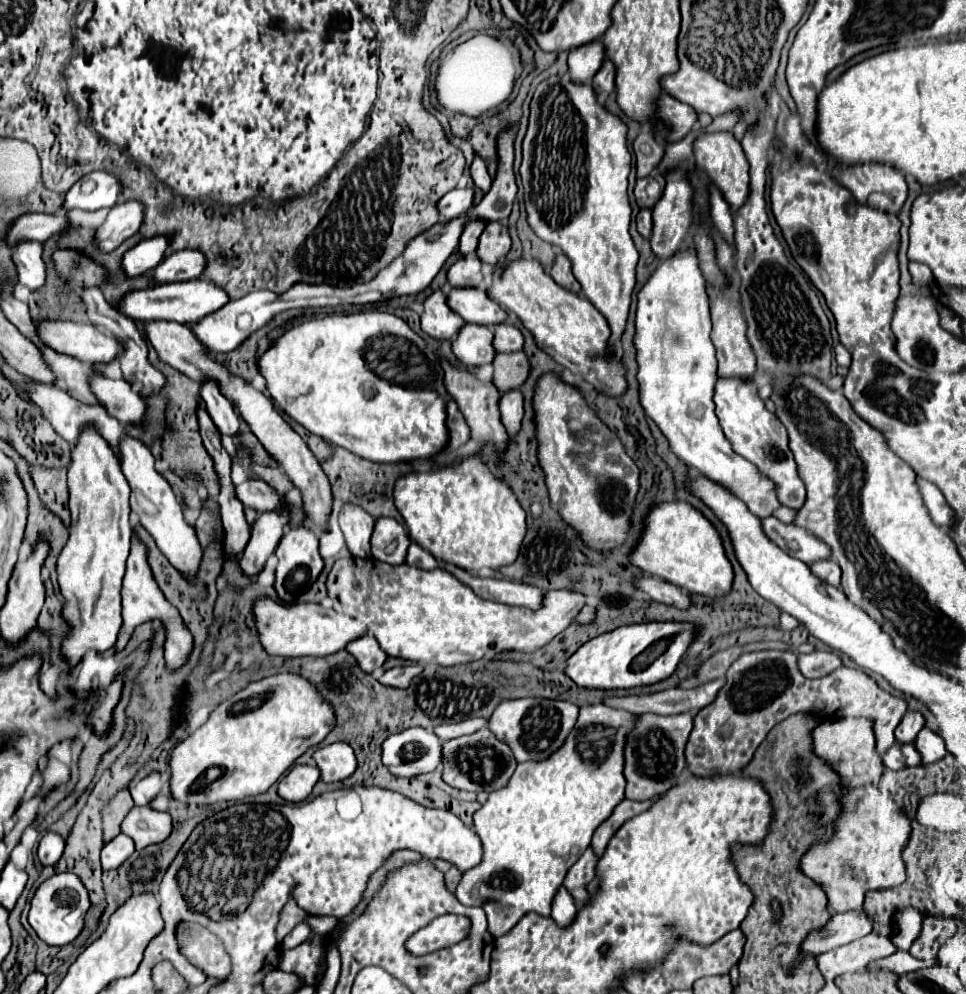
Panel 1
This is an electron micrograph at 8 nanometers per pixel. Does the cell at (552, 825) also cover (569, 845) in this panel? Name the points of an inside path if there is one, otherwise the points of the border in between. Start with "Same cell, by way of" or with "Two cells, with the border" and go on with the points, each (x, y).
Same cell, by way of (561, 836)

